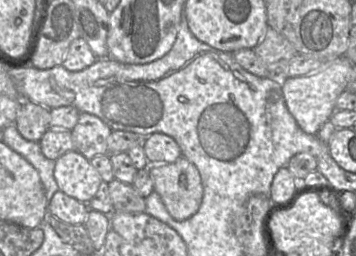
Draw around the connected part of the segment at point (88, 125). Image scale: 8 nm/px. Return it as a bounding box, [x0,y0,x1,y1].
[71,112,112,160]

